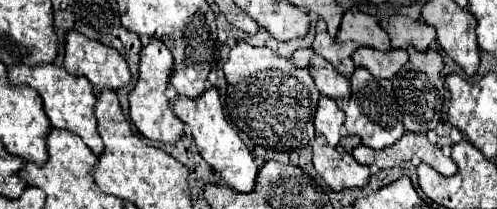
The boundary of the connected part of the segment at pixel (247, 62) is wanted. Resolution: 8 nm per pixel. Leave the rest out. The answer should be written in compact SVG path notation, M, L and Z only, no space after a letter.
M239 40L229 52L223 72L227 78L225 102L229 118L253 144L277 152L291 152L307 146L309 140L317 136L313 118L321 94L307 70L297 68L289 58L279 56L271 48L259 48Z

